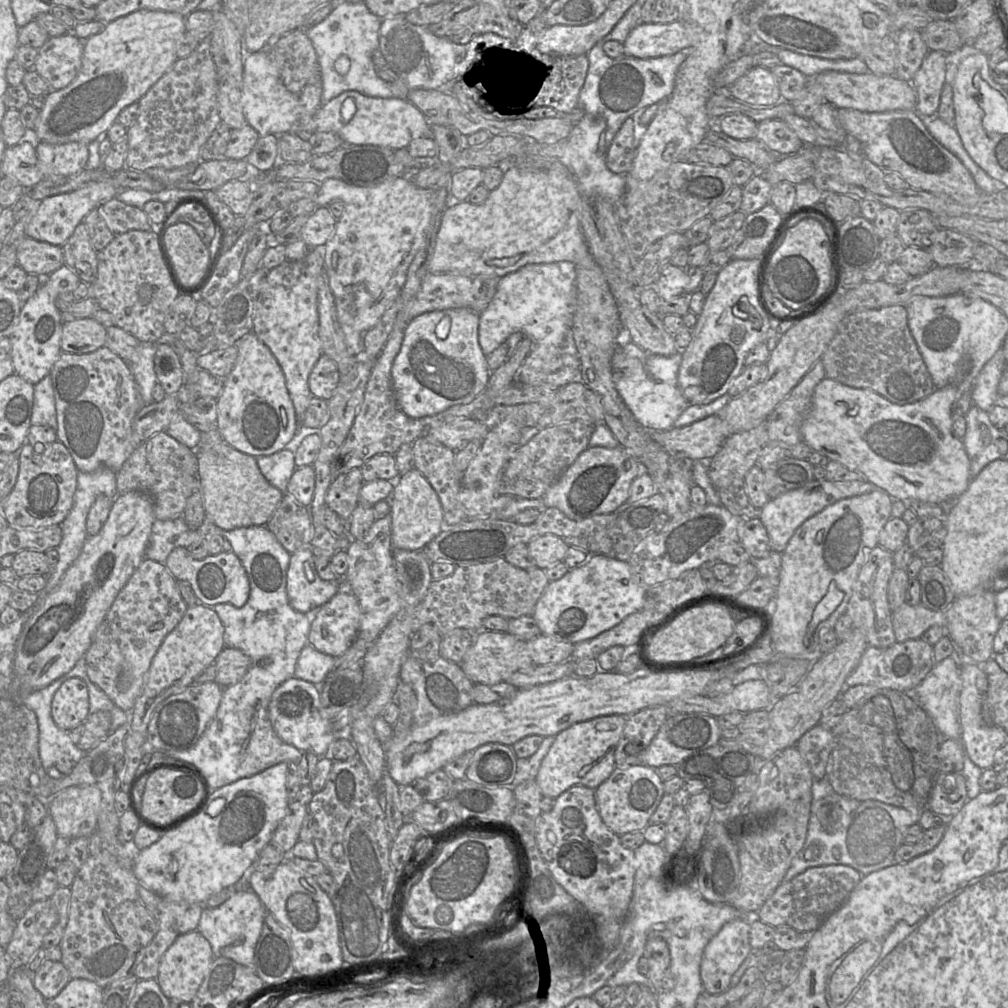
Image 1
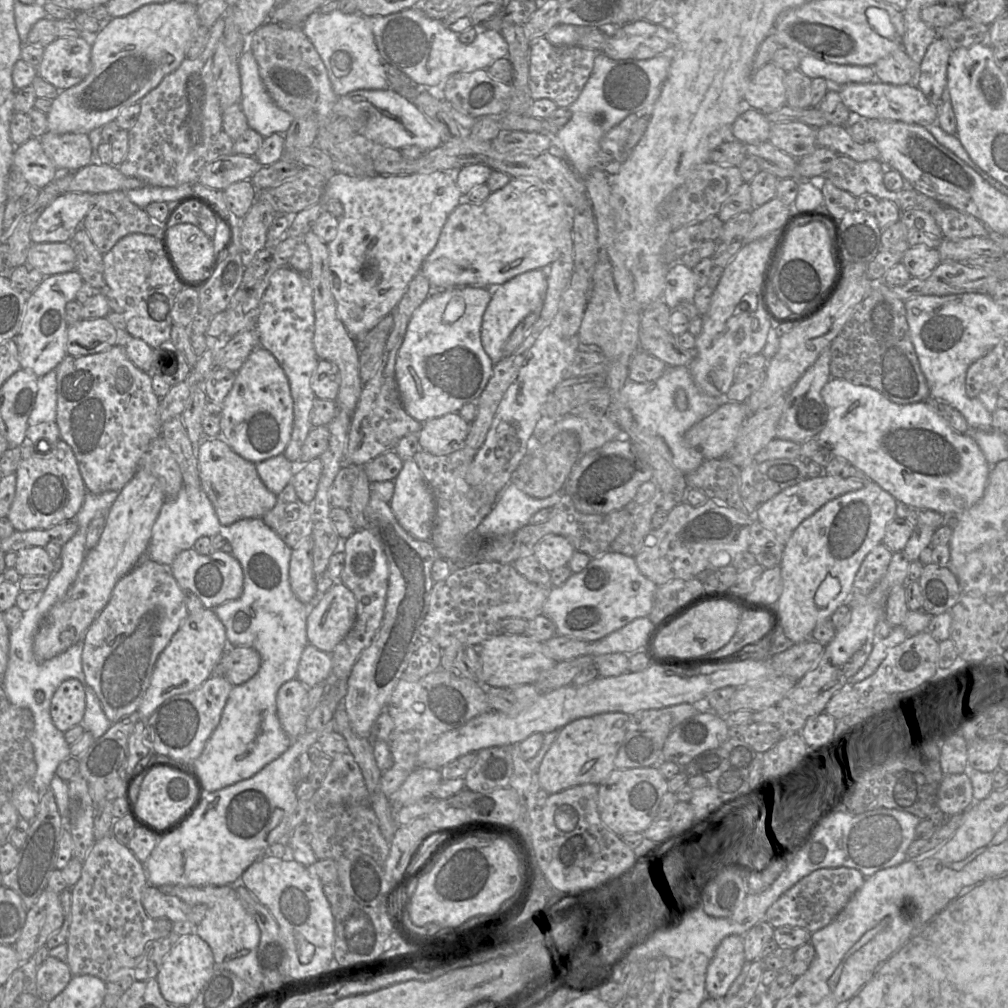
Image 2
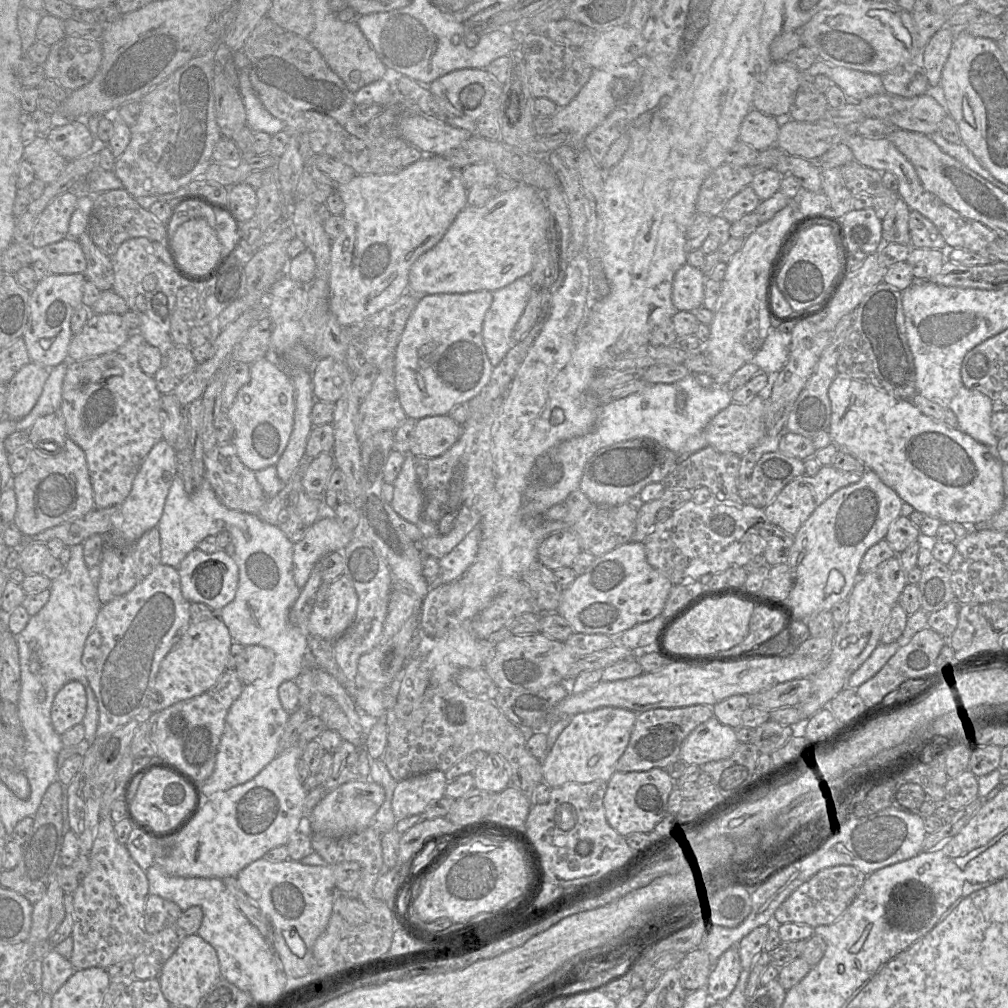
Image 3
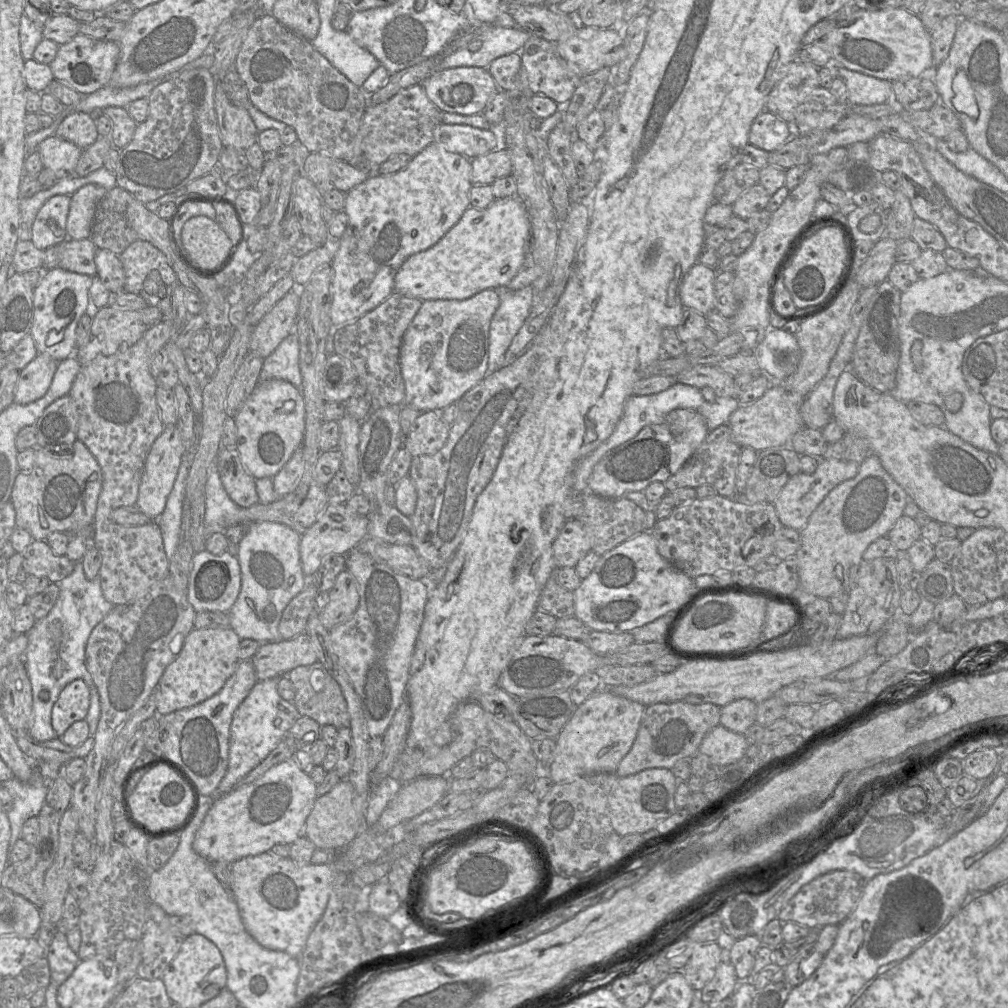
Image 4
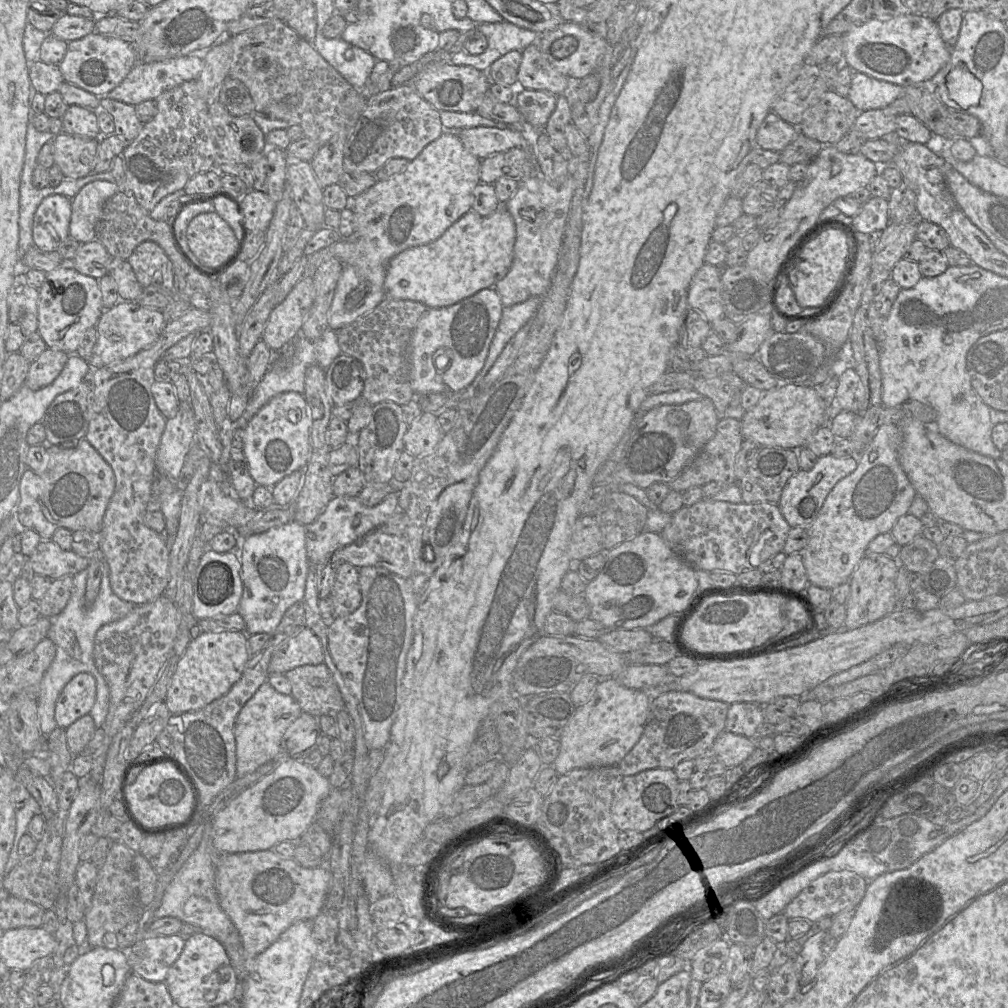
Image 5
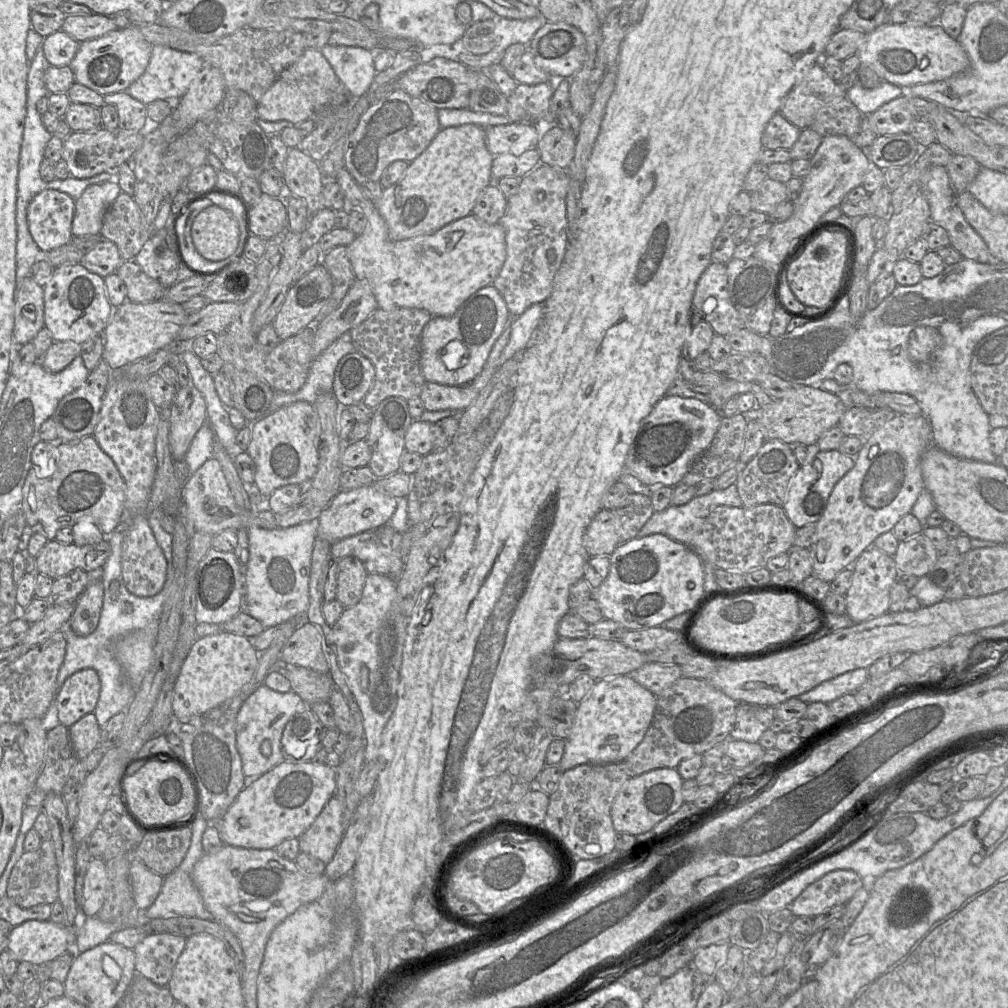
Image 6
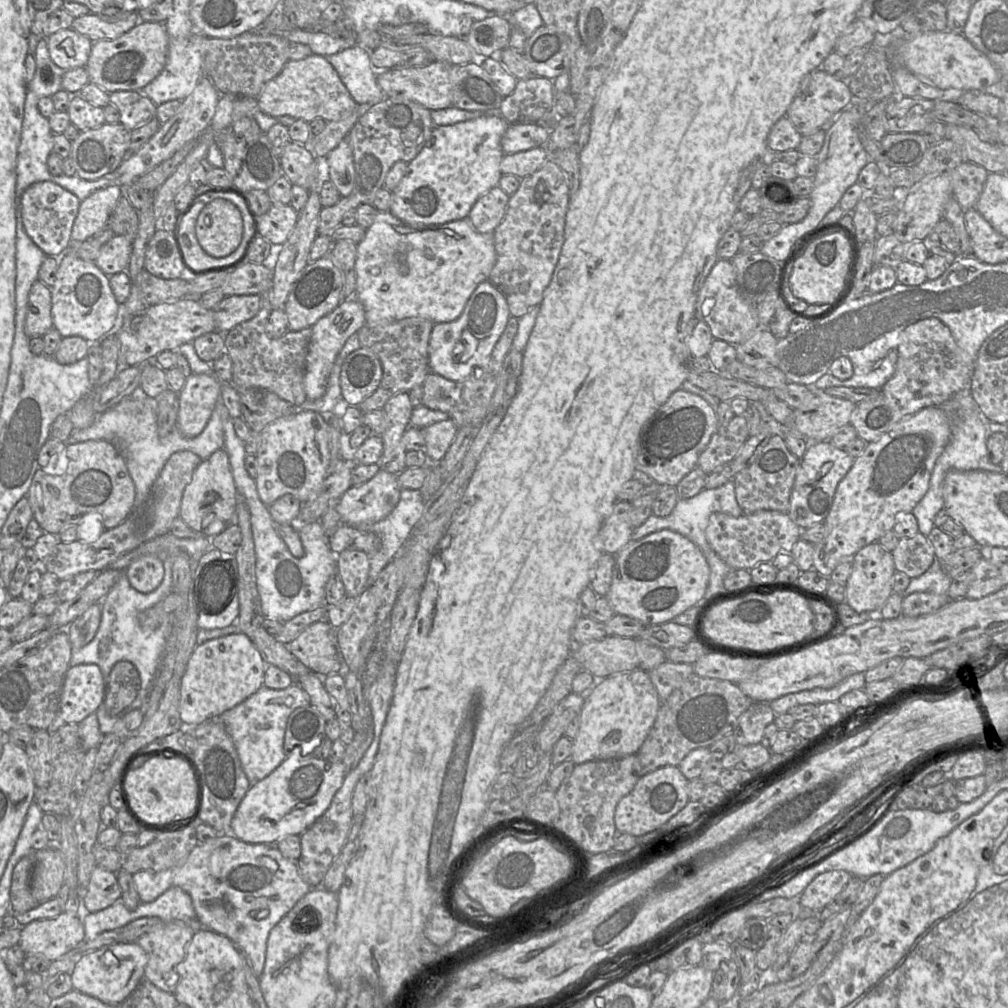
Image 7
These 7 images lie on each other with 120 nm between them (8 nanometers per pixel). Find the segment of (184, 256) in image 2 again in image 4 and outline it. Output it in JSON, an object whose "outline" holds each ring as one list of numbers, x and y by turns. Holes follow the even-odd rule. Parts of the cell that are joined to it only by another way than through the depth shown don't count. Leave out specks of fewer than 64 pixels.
{"outline":[[206,216,190,218,182,229,181,239,186,258,201,269,217,266,232,245,220,225]]}

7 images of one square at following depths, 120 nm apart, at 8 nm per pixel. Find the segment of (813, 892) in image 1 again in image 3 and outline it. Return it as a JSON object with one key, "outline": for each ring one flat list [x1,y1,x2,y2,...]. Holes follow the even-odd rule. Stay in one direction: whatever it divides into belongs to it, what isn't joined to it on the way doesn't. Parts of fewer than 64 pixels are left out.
{"outline":[[851,865,823,869,800,885,775,911,773,923,807,924,812,928,835,922,858,895,867,875]]}

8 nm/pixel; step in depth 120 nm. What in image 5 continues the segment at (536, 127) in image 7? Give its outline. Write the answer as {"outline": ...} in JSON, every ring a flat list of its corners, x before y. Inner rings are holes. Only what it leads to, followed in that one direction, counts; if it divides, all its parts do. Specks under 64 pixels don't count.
{"outline":[[478,126,455,133,465,148,481,160,513,147,529,149,523,134,517,130]]}

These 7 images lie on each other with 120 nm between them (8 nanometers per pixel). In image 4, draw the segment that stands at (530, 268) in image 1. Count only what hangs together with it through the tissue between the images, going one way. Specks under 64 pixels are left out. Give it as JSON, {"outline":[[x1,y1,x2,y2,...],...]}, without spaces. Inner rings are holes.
{"outline":[[530,286,519,290,505,290,489,329,487,374,505,367,505,353,513,338,528,317,535,293]]}

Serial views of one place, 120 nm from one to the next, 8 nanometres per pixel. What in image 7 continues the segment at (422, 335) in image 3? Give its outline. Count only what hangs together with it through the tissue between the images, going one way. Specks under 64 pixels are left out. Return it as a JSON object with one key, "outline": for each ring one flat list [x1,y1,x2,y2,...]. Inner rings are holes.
{"outline":[[490,280,481,282,456,320,434,324,429,341,430,371,452,381,468,379,488,361,510,316,504,294]]}

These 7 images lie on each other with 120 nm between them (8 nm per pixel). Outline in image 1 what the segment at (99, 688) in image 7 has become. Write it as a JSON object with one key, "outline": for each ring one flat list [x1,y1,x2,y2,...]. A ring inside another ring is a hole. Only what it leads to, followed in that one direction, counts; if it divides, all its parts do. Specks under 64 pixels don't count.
{"outline":[[78,677,66,680,53,696,51,713,56,725,67,732,83,724,89,715,85,681]]}

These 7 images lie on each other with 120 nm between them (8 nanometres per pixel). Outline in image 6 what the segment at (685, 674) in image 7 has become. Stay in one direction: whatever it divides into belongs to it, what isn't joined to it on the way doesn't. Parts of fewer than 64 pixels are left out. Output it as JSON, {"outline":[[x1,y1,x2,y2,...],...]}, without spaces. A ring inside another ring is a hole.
{"outline":[[646,662,629,675,657,696,681,678,682,671,677,664]]}

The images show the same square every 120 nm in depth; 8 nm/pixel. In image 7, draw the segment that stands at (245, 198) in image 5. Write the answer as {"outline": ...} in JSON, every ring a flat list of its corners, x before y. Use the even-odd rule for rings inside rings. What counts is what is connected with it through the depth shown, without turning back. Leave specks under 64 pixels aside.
{"outline":[[273,203,271,208,261,216,254,215,254,227,257,234,265,238,274,247,284,244,293,231,299,212,290,204]]}

